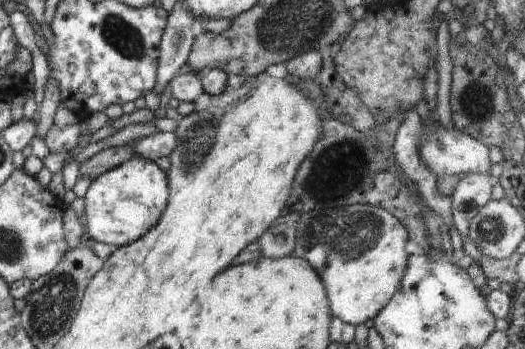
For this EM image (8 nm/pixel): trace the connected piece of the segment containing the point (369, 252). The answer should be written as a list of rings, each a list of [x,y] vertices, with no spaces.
[[[342,204],[334,209],[301,213],[300,217],[296,222],[296,245],[291,255],[305,259],[317,271],[332,315],[353,326],[374,320],[398,291],[405,274],[411,256],[405,251],[410,240],[408,230],[390,212],[373,205]]]

